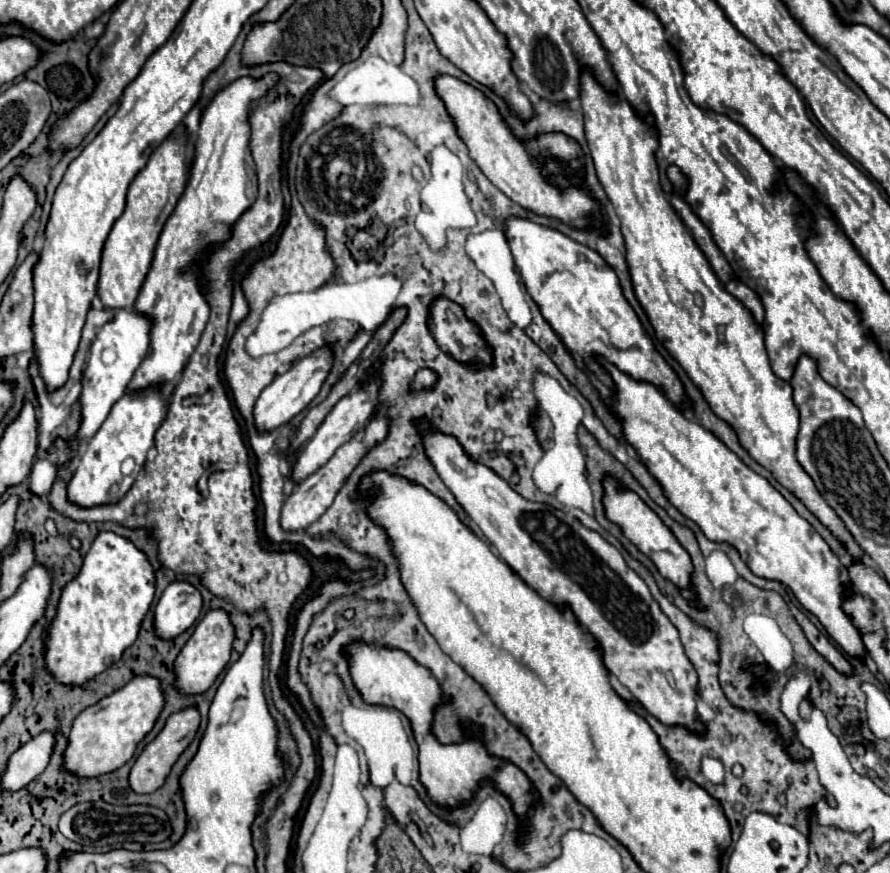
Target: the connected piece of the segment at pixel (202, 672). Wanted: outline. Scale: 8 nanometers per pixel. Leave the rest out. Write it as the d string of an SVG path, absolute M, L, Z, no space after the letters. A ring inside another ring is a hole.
M211 609L199 621L199 625L195 627L193 635L189 637L189 641L185 643L175 661L177 687L185 693L205 693L229 663L233 641L235 641L235 625L231 623L229 613L223 609Z

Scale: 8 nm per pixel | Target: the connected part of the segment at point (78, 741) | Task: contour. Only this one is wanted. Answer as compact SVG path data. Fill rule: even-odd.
M137 675L119 691L103 697L99 703L87 707L75 719L69 735L69 745L65 751L63 767L69 773L81 777L97 777L125 765L133 755L137 745L155 727L161 711L165 707L165 693L159 679L153 675Z

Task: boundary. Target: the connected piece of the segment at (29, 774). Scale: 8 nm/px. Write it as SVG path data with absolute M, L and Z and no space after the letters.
M43 731L41 735L33 737L29 743L19 747L11 757L7 771L1 777L1 787L5 791L17 791L33 781L39 773L45 771L51 751L55 747L55 735L51 731Z

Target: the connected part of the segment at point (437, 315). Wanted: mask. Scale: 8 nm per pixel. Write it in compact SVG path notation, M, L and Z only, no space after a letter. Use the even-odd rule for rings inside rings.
M447 299L431 305L429 331L437 345L457 361L491 363L491 349L485 345L479 329L465 317L463 309Z

